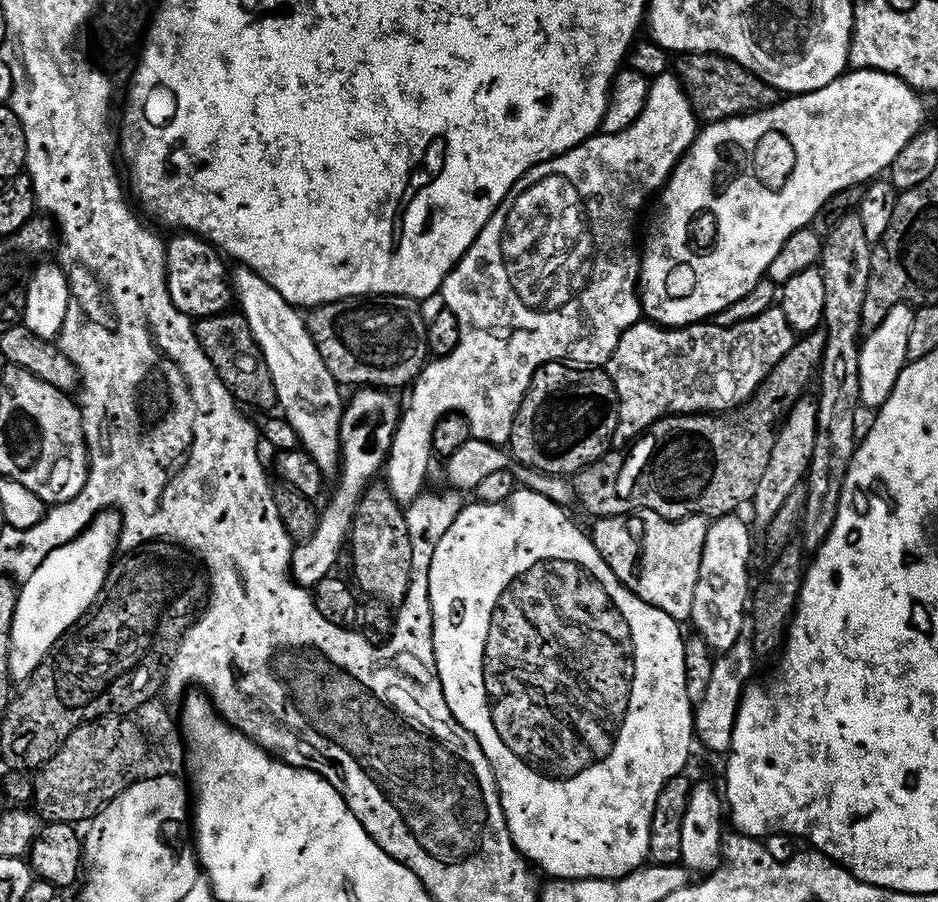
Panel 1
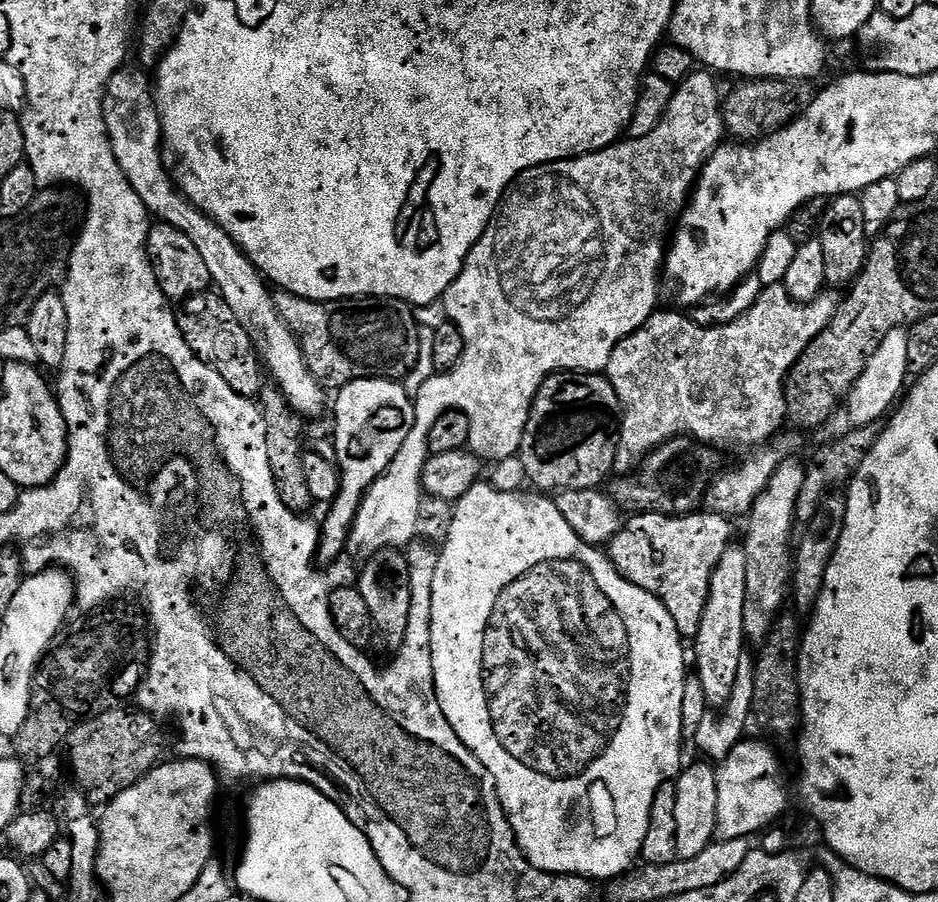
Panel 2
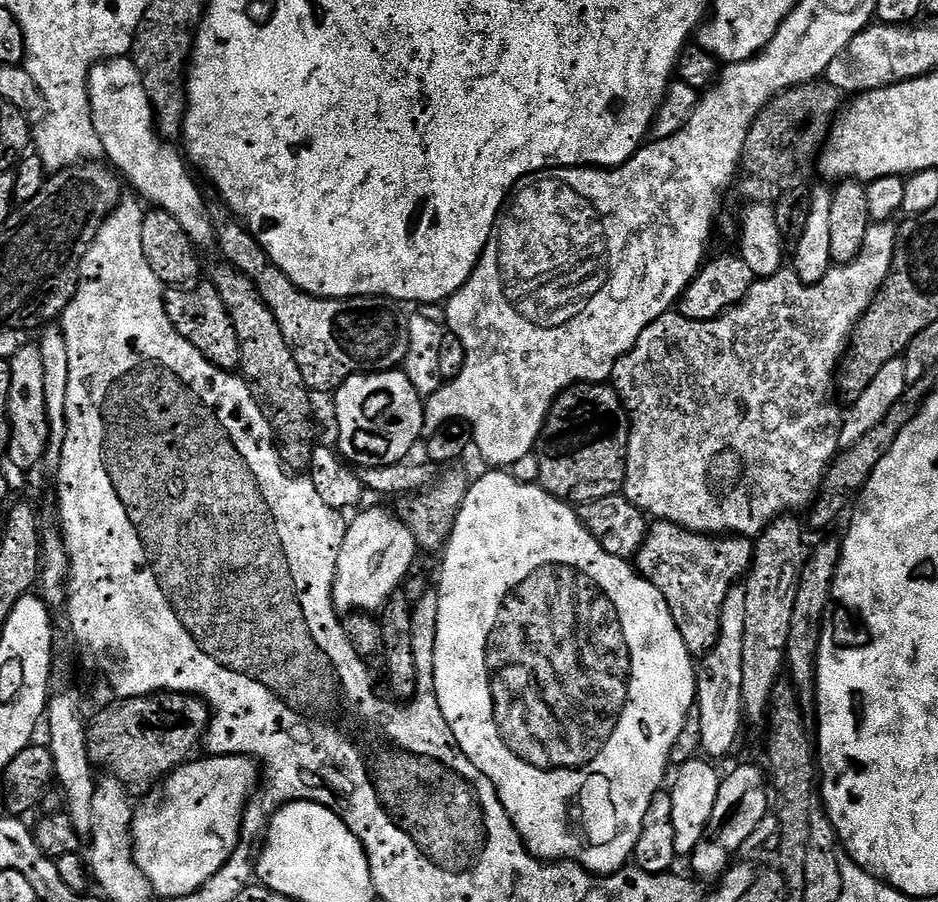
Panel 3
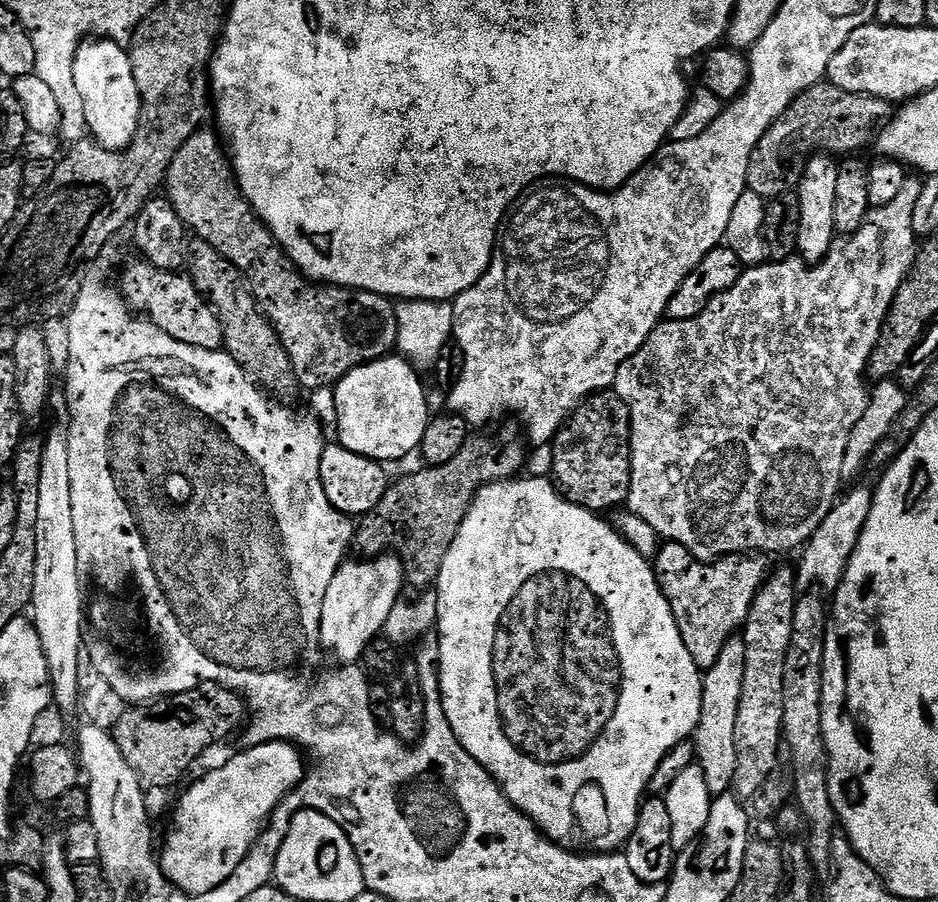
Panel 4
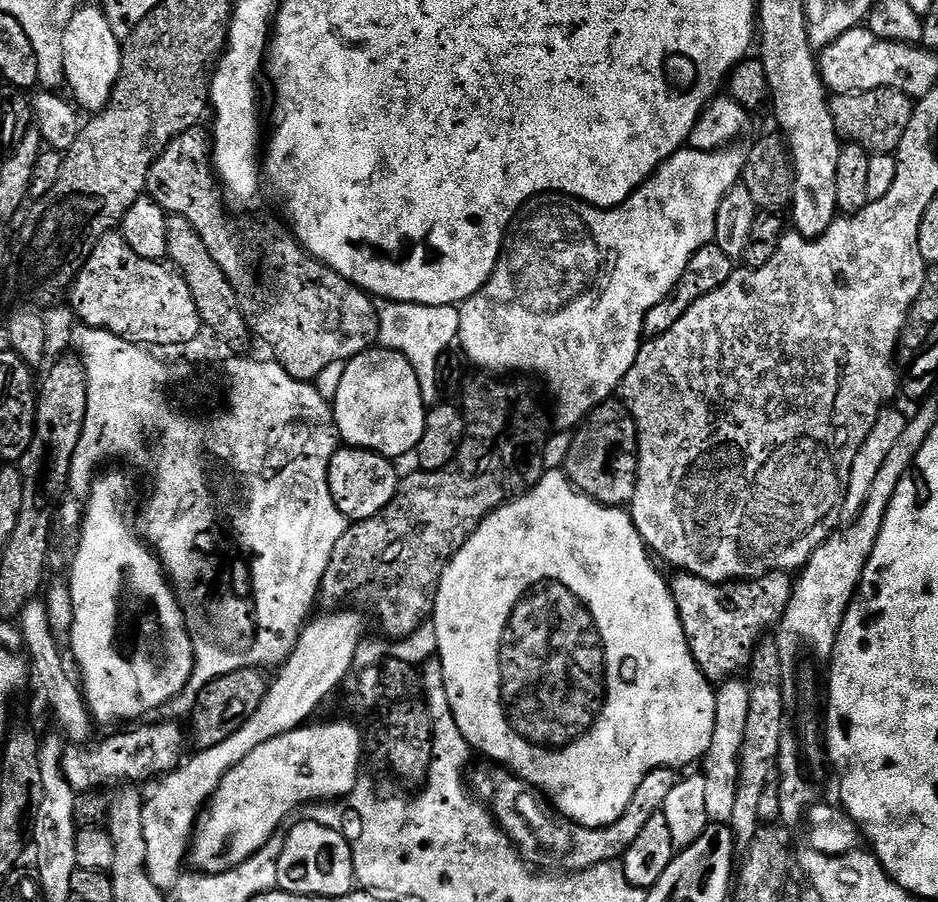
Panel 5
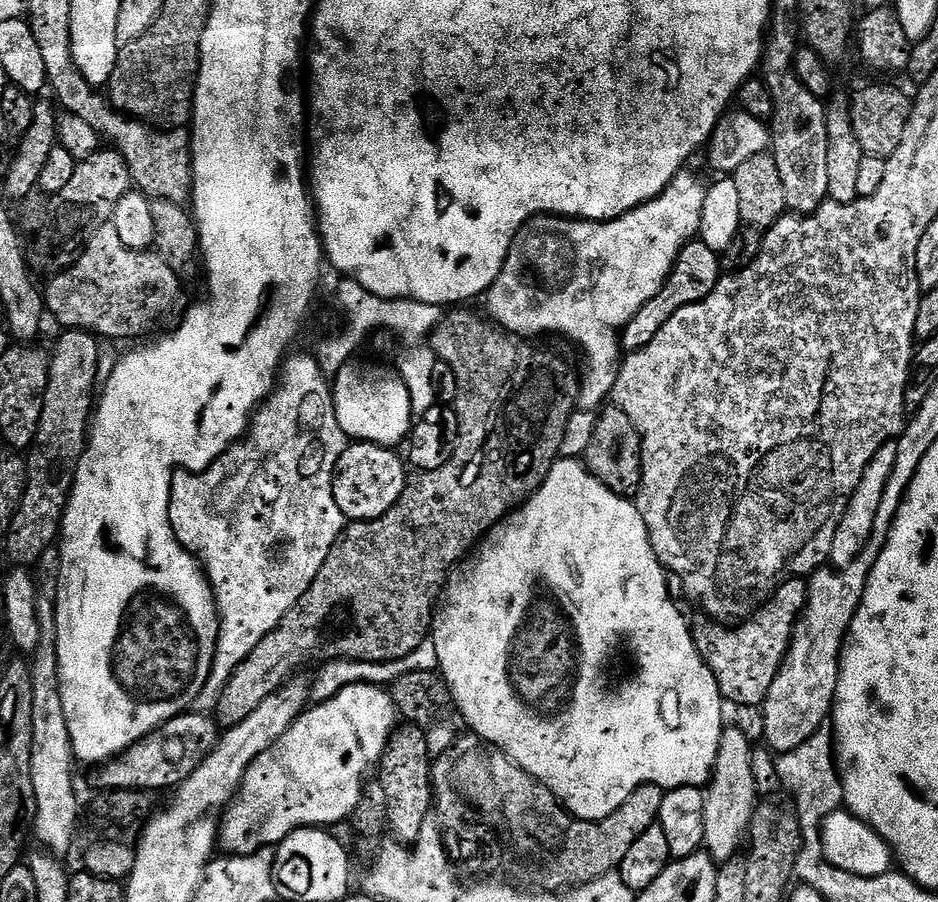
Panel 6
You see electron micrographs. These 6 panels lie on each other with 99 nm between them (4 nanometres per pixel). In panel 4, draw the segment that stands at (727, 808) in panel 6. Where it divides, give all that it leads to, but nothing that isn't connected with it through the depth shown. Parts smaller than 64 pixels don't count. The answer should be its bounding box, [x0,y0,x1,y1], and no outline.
[694,638,746,797]

